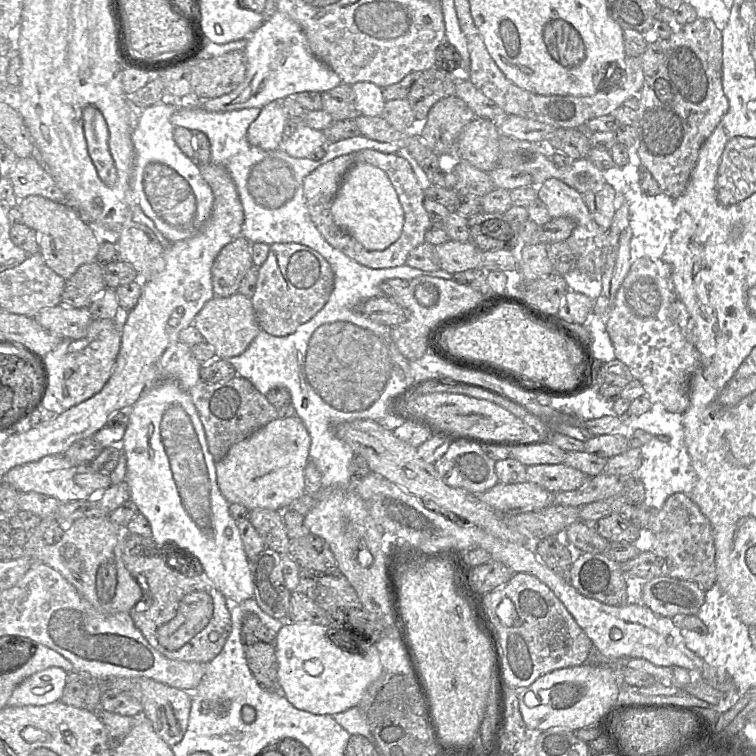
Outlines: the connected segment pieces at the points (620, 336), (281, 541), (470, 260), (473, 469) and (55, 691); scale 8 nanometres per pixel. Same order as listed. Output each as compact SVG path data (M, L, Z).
M639 258L631 264L616 293L613 306L606 317L606 329L614 347L615 357L625 363L633 377L641 382L650 402L660 402L668 411L683 414L690 403L690 381L700 354L674 320L675 299L677 296L670 265L662 259Z
M252 509L249 510L247 519L263 538L266 547L279 554L288 553L290 539L287 536L282 511Z
M448 240L436 245L439 267L451 274L481 267L482 252L472 242Z
M450 443L447 452L434 463L434 467L445 484L453 488L464 489L475 495L481 495L499 483L495 461L476 444Z
M50 667L24 679L12 692L8 706L42 706L60 701L68 673Z

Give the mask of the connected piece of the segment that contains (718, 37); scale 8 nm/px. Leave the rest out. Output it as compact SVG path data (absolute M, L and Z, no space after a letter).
M697 18L692 23L688 23L683 26L674 26L674 32L666 40L666 50L662 64L653 76L645 77L645 81L639 95L640 104L639 108L636 110L638 112L638 121L633 127L635 127L638 131L637 154L640 164L652 174L662 193L672 199L677 199L686 191L691 174L697 164L699 151L702 145L710 137L717 125L722 120L722 117L729 109L729 100L724 94L722 84L722 33L711 19Z

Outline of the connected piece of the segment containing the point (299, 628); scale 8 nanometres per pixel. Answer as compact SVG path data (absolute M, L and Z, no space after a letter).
M287 621L275 635L278 693L299 710L333 715L359 706L370 684L384 673L379 653L371 660L366 641L362 647L354 647L352 643L335 646L329 640L328 631L337 630L314 623Z

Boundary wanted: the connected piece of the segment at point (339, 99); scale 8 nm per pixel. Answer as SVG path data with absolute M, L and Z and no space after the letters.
M342 83L331 90L322 92L321 99L322 110L329 113L333 121L355 119L359 116L351 85Z

